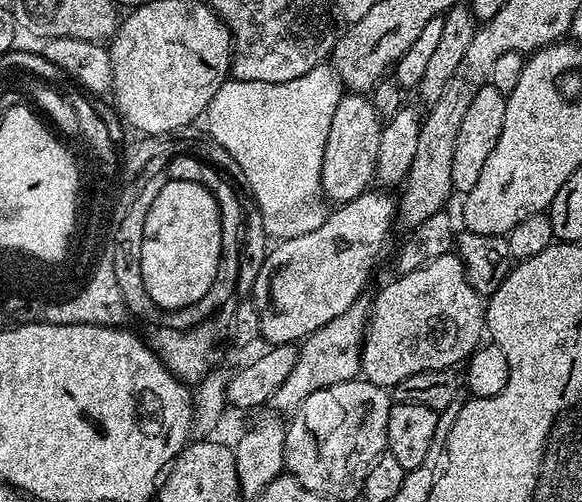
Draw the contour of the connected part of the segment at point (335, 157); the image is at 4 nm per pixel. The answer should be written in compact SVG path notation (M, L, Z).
M347 92L340 103L336 103L336 115L332 115L332 127L328 127L328 143L324 147L322 164L322 193L327 202L351 201L371 188L383 124L383 118L378 116L369 96L361 92Z

